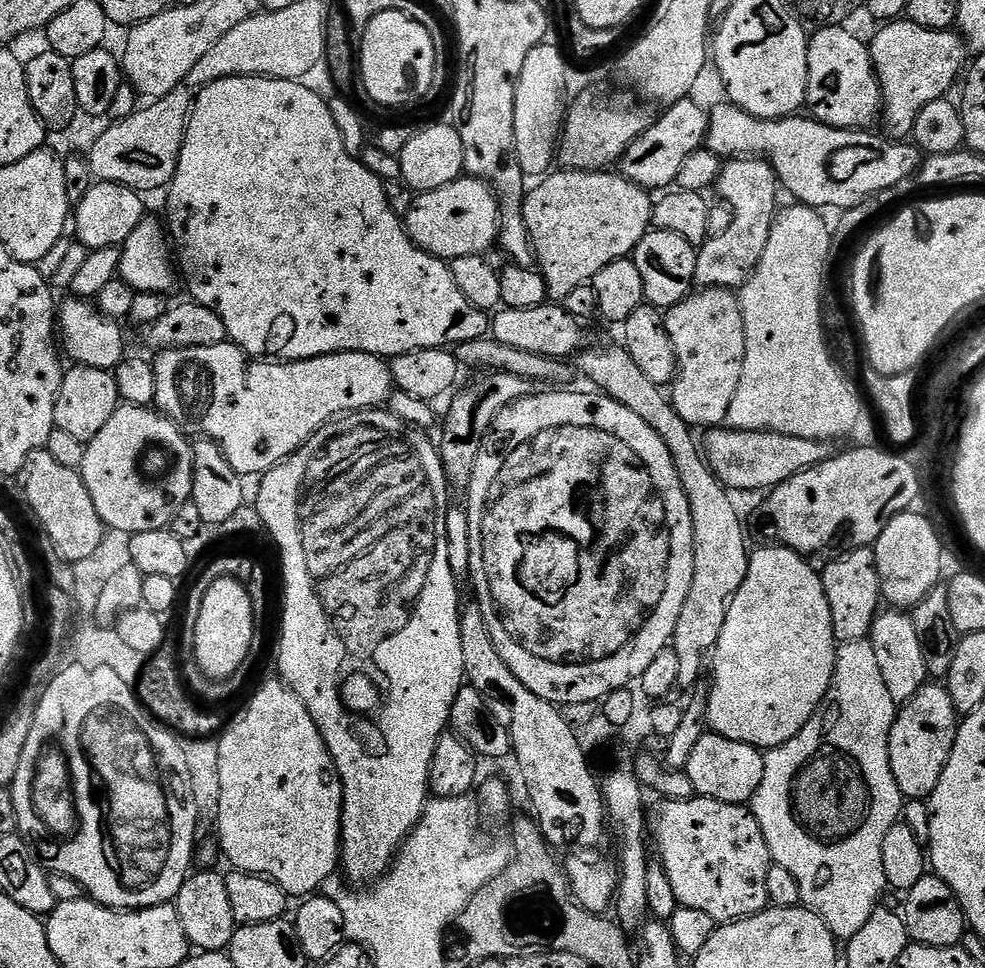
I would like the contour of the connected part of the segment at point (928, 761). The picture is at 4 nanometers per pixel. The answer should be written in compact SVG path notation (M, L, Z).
M929 682L924 685L922 690L918 690L918 694L914 694L914 698L910 698L896 713L896 721L890 730L890 770L894 770L894 782L898 782L898 790L904 795L905 801L922 800L927 801L929 796L934 794L934 790L938 786L938 778L942 778L942 770L946 770L946 766L950 762L950 750L954 750L954 738L956 737L956 729L958 727L958 713L954 702L950 698L947 687L940 682Z

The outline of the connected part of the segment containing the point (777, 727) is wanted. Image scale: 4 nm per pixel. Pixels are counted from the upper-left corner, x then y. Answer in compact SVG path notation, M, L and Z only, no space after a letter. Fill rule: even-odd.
M775 546L776 548L760 548L751 553L748 558L748 573L746 582L734 594L734 602L730 602L730 610L726 610L726 626L722 626L722 634L718 634L718 642L710 657L710 683L712 693L709 698L708 728L717 736L725 736L734 742L749 744L761 750L777 748L802 730L806 722L818 711L820 704L824 700L824 695L828 692L828 687L834 674L836 665L836 650L838 641L834 634L834 626L830 618L830 602L826 602L826 590L820 581L821 573L811 568L809 561L796 552L793 548Z

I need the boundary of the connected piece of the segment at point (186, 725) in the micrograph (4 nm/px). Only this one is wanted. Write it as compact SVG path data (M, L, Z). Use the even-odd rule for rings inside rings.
M165 638L157 652L147 657L144 666L134 680L136 699L165 728L181 738L212 738L221 731L219 711L205 706L188 690L180 673L180 649L177 641ZM217 731L217 732L216 732ZM216 732L216 733L215 733Z

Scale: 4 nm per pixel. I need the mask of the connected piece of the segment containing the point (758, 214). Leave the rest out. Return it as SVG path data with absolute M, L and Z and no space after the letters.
M732 158L721 167L714 188L720 191L719 199L732 209L734 222L730 222L730 230L726 230L726 234L711 237L699 245L696 284L700 288L740 290L758 266L766 250L766 242L770 242L772 223L778 215L776 171L763 158Z

